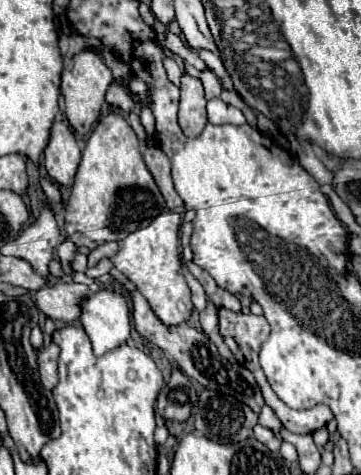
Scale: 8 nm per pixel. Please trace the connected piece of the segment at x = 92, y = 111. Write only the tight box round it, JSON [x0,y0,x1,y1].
[61,51,113,137]

